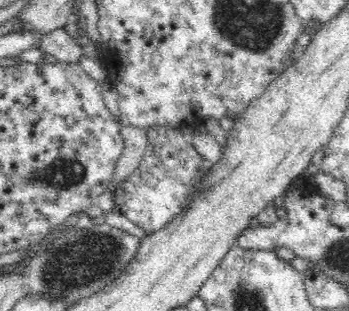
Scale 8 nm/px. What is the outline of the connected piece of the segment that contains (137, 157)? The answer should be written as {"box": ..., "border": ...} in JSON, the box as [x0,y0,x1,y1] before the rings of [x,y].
{"box":[109,125,148,193],"border":[[[122,125],[120,133],[124,145],[121,156],[116,162],[115,174],[109,182],[110,193],[115,190],[117,185],[126,182],[130,175],[137,170],[148,145],[147,128]]]}

